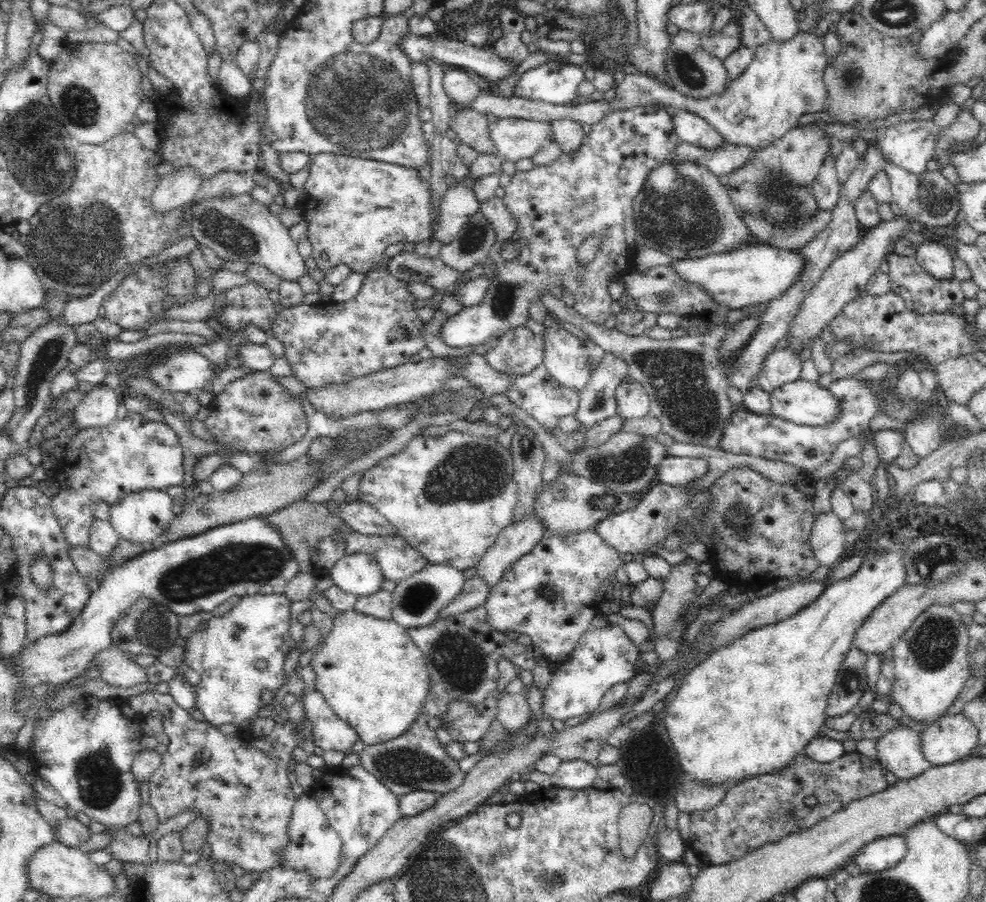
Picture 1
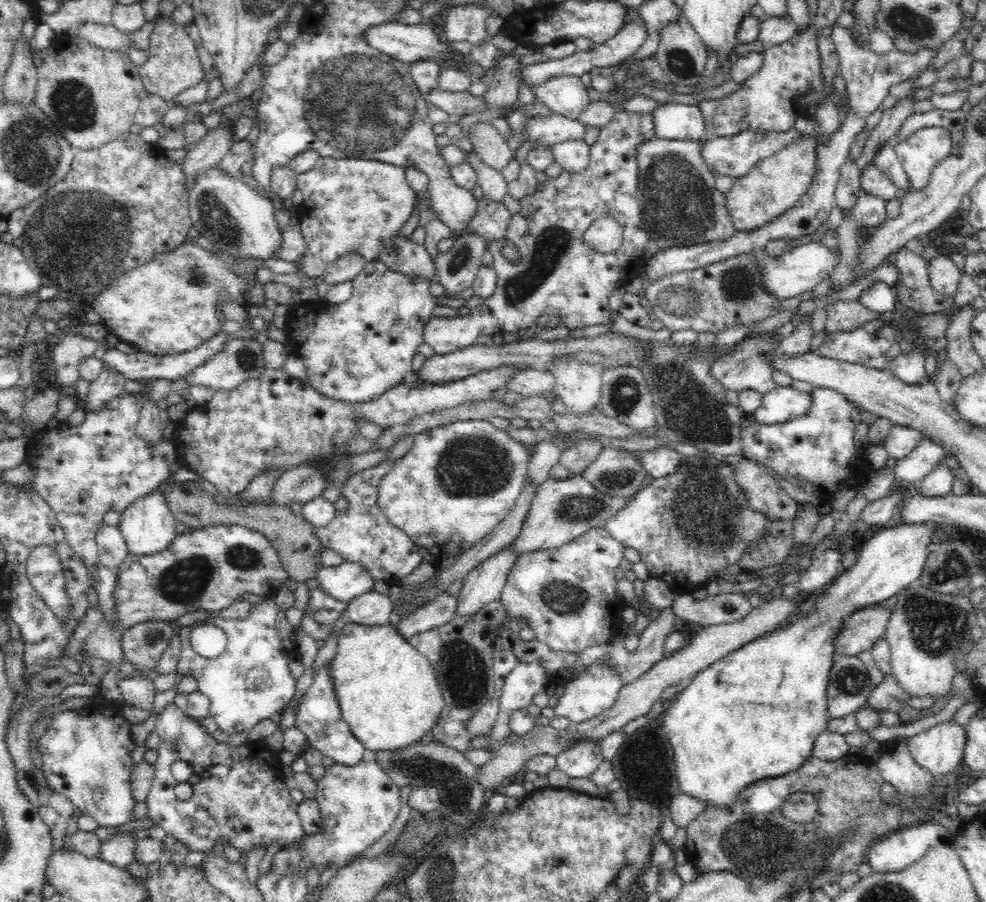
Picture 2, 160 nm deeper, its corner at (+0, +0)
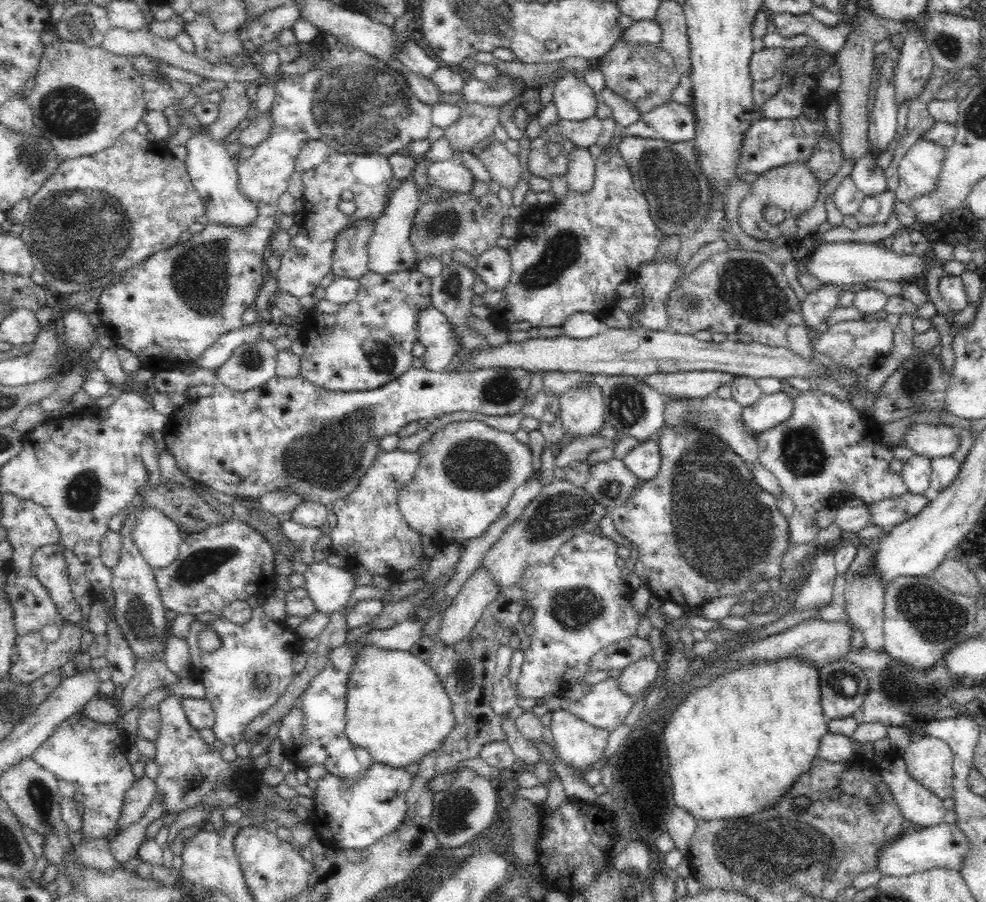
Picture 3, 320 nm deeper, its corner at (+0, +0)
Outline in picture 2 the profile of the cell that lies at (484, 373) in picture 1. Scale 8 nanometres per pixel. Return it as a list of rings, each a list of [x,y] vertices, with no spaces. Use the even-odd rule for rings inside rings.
[[[526,369],[517,373],[508,381],[507,390],[524,394],[524,396],[542,395],[554,393],[556,379],[549,370],[538,371],[537,369]]]

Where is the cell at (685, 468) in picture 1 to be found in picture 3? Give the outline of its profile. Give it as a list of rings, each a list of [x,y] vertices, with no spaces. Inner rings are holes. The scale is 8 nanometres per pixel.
[[[654,440],[640,442],[630,450],[623,459],[623,464],[640,482],[651,480],[660,471],[660,454]]]

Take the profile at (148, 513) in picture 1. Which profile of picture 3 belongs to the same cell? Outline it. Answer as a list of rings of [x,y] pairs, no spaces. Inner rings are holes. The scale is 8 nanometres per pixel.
[[[156,508],[144,510],[131,532],[135,545],[153,570],[164,570],[176,562],[181,542],[179,528]]]

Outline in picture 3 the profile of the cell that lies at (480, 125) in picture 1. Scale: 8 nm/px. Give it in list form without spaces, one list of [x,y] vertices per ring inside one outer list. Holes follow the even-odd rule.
[[[496,139],[477,156],[488,169],[492,180],[498,181],[500,186],[512,191],[522,179],[523,169],[518,156],[508,152]]]

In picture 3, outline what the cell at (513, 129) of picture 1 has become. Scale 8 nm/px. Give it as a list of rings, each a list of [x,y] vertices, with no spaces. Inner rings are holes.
[[[596,115],[583,121],[567,121],[559,118],[555,130],[561,132],[574,145],[588,148],[596,144],[598,136],[602,134],[602,122],[603,120]]]

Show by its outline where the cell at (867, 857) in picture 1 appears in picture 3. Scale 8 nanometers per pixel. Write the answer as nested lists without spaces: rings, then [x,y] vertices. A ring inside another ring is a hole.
[[[941,822],[931,827],[903,832],[879,852],[877,869],[883,875],[897,877],[923,873],[931,868],[954,869],[961,874],[963,860],[970,847],[968,837],[957,823]]]

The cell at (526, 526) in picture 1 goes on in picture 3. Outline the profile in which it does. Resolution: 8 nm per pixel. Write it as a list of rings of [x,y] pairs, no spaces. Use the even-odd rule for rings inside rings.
[[[480,567],[443,612],[437,632],[440,641],[452,646],[466,638],[481,619],[487,604],[496,600],[499,593],[493,577]]]

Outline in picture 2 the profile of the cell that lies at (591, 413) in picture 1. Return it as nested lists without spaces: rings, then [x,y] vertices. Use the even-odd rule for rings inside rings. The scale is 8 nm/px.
[[[548,440],[538,442],[528,462],[527,479],[540,488],[546,480],[550,480],[550,470],[559,463],[559,457],[564,450],[563,444],[555,444]]]

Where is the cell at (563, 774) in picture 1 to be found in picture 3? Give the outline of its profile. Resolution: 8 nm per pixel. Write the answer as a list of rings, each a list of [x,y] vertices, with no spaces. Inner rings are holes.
[[[558,708],[552,712],[552,720],[550,722],[550,730],[554,740],[554,750],[557,756],[573,769],[585,771],[587,768],[596,767],[604,756],[603,748],[608,744],[609,732],[599,729],[593,724],[576,717],[572,712]]]

